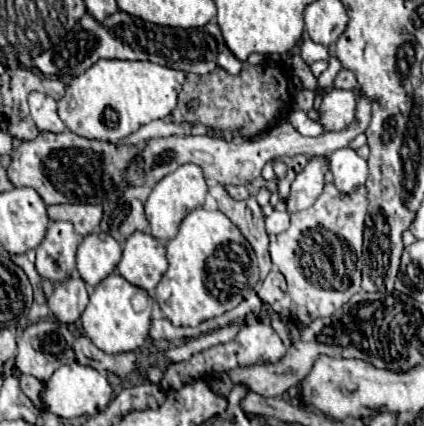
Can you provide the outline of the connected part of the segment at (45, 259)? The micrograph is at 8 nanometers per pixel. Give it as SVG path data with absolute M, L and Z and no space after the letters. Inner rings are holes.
M51 222L45 240L37 246L37 272L51 282L69 280L75 270L75 252L81 236L71 222Z

